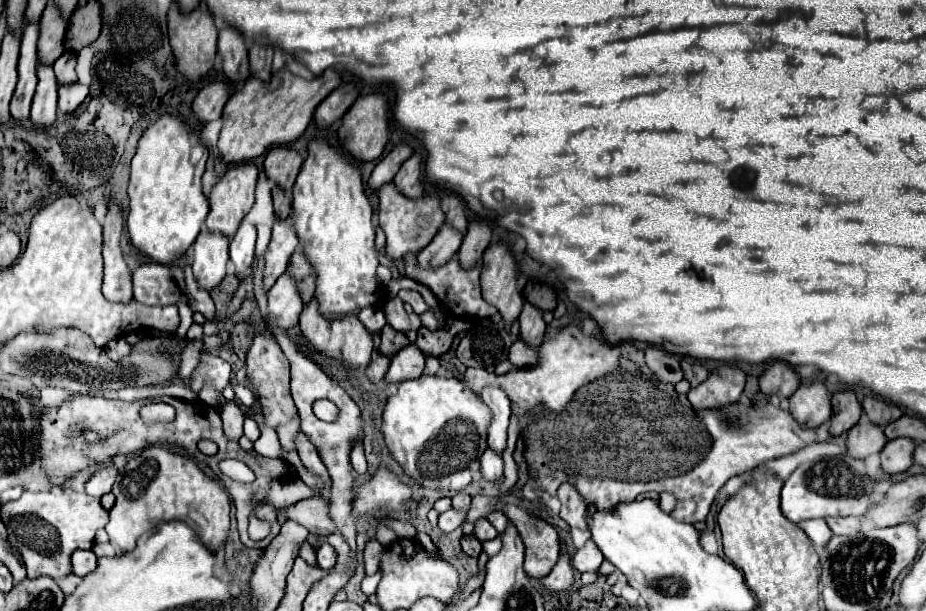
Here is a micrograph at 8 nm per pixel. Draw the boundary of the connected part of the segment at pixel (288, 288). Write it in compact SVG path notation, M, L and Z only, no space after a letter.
M285 272L277 278L275 286L269 290L269 314L265 318L287 330L299 322L301 310L303 302L297 282L289 272Z

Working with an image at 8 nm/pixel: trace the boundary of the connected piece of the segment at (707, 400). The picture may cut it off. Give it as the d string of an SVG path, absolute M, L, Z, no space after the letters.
M723 364L715 368L705 382L691 388L687 398L695 410L701 408L721 408L725 404L737 402L745 386L745 372L741 368Z

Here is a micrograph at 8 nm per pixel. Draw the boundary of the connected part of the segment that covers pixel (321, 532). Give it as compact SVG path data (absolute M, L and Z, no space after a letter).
M311 496L305 498L293 506L283 508L283 512L287 514L287 518L299 522L301 526L305 526L307 530L311 530L317 536L329 536L339 532L337 524L333 522L331 514L329 514L329 506L331 500L325 496Z

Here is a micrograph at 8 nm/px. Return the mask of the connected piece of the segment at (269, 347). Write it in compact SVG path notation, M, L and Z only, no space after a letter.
M261 324L259 330L261 332L255 334L253 344L251 344L249 352L247 352L247 378L251 380L253 388L259 394L259 402L261 402L263 416L265 416L267 424L277 428L279 424L289 422L289 418L293 414L297 414L291 392L289 392L289 360L285 358L281 346L273 338L273 334L267 330L267 326Z

